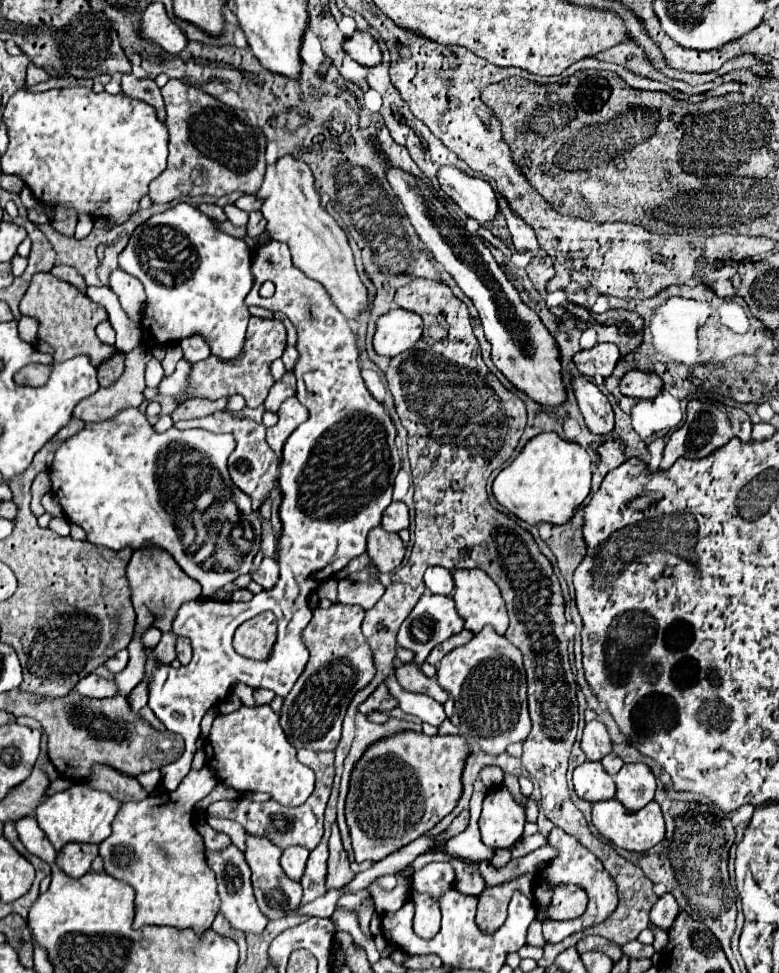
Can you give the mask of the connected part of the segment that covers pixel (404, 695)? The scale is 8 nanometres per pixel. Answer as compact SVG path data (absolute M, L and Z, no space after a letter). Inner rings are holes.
M389 675L389 679L385 679L385 685L389 687L391 695L399 701L399 707L403 709L403 713L409 713L409 715L415 715L419 717L423 723L429 723L429 725L439 725L441 721L447 719L445 711L443 711L443 705L437 703L435 699L429 699L429 695L421 695L421 693L409 693L409 691L403 691L399 687L399 683L395 681L395 675Z

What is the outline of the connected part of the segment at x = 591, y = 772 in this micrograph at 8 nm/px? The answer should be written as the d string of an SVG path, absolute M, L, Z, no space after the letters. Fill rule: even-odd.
M585 761L573 771L573 785L579 799L589 803L605 801L615 797L615 783L611 775L601 767L601 763Z

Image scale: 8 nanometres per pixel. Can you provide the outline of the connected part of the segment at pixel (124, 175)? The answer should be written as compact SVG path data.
M85 87L51 89L43 93L21 89L9 99L3 121L9 135L7 153L1 157L3 173L19 175L41 203L53 207L69 205L79 213L105 217L111 227L127 221L129 215L139 209L139 199L147 193L147 185L167 167L167 125L157 119L153 107L125 93L95 93Z

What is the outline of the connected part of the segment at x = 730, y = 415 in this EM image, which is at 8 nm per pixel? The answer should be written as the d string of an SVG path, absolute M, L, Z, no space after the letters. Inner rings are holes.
M691 399L687 405L687 417L685 423L669 437L663 453L663 461L659 469L671 467L679 457L707 457L715 449L723 447L731 437L739 437L741 441L751 439L751 419L741 407L725 407L723 403L717 401L701 401L701 399Z

